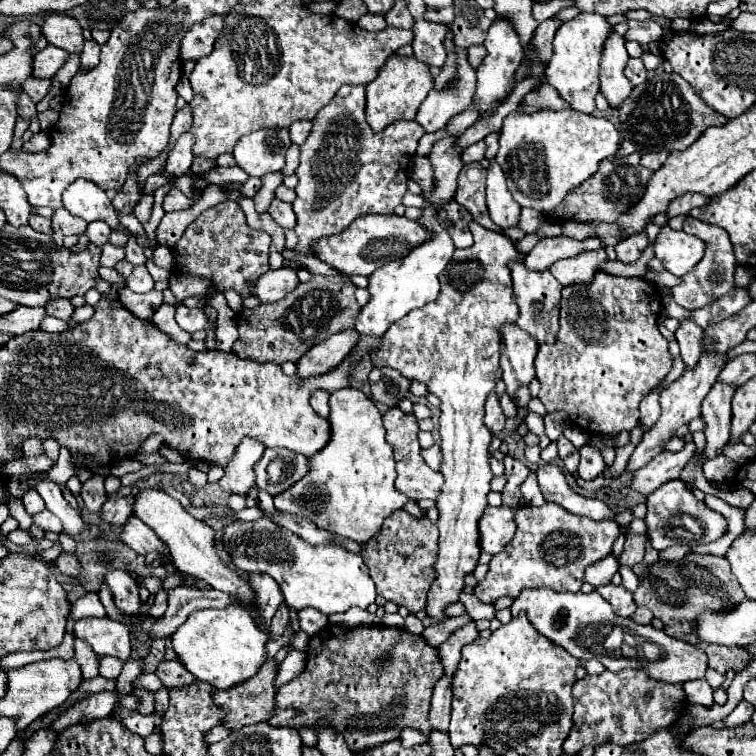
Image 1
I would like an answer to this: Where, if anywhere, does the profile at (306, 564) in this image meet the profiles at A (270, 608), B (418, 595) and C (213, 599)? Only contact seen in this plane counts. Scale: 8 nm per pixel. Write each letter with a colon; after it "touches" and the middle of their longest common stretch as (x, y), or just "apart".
A: touches (274, 579)
B: touches (369, 573)
C: apart

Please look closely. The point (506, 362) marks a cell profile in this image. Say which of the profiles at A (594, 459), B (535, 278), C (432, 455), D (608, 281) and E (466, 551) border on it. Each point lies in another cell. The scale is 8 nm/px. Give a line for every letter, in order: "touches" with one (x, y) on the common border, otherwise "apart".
A: apart
B: touches (528, 333)
C: apart
D: touches (534, 361)
E: touches (500, 347)

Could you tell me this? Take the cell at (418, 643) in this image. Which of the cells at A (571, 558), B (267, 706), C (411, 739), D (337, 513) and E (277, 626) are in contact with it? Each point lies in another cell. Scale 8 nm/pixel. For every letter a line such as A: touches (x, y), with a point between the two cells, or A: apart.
A: apart
B: touches (274, 706)
C: touches (413, 730)
D: apart
E: apart

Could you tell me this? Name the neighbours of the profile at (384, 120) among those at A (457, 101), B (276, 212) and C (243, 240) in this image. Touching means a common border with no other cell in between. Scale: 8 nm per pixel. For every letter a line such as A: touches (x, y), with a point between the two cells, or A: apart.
A: touches (423, 101)
B: apart
C: apart

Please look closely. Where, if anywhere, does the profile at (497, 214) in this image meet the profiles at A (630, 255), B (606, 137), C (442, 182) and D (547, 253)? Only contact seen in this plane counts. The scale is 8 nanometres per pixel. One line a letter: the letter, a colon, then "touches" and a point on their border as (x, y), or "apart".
A: apart
B: touches (510, 192)
C: apart
D: apart

